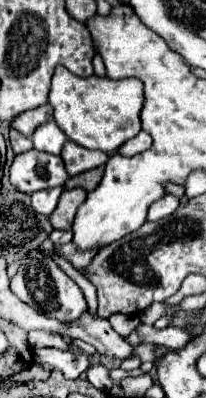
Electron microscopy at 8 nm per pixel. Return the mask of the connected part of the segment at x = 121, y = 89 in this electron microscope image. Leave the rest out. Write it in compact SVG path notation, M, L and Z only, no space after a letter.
M58 65L50 87L50 105L54 107L54 121L64 129L66 137L86 149L98 149L108 155L136 137L140 131L140 109L144 91L136 79L108 79L108 77L78 77L66 67Z

